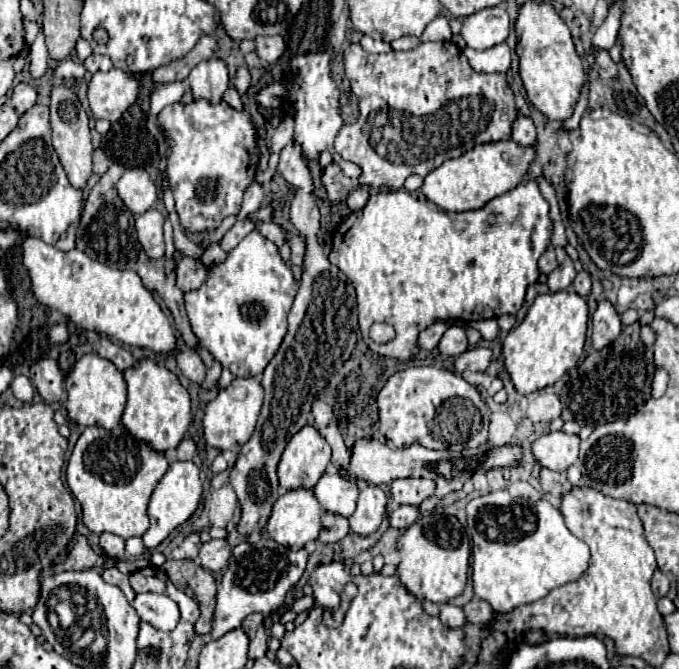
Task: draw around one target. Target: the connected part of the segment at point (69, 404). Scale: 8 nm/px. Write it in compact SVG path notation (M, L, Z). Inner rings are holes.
M85 354L67 374L65 390L67 390L65 408L69 412L69 418L79 426L95 424L103 426L105 430L111 430L121 422L121 414L125 410L127 400L127 384L123 374L107 358L101 358L99 354Z

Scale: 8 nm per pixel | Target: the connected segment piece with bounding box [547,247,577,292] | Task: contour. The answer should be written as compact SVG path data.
M556 247L557 260L559 260L559 266L549 274L549 280L547 280L547 286L551 292L559 292L559 290L567 290L575 278L575 268L573 268L573 260L567 256L567 252L563 247Z

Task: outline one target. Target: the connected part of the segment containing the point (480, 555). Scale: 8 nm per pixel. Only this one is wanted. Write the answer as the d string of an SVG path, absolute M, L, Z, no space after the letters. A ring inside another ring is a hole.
M507 490L489 492L485 496L473 498L467 504L467 532L471 534L471 540L473 540L471 580L473 580L475 596L481 600L487 600L495 612L509 612L517 606L541 600L553 588L579 580L585 574L589 564L589 546L567 530L563 516L559 514L555 506L551 506L545 500L531 502L531 500L513 498L509 496ZM519 528L535 528L535 530L519 538Z

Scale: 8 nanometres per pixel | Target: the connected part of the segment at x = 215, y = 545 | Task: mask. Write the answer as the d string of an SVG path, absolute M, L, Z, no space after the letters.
M209 540L199 550L199 564L211 572L225 570L229 558L231 558L231 546L227 540Z

